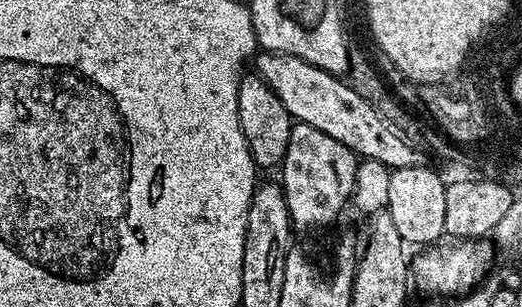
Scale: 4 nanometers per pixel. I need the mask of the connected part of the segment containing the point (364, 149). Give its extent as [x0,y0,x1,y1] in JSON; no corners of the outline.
[254,51,424,170]

